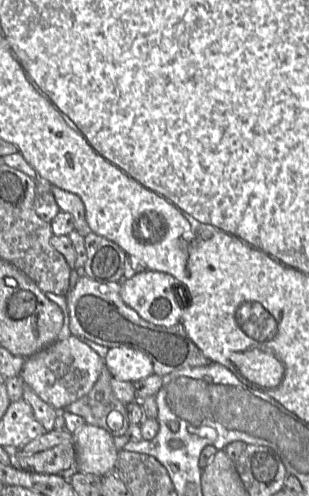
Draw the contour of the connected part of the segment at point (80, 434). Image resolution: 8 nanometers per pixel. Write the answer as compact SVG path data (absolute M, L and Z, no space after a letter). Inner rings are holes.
M84 424L77 429L73 433L75 469L98 476L113 473L119 453L113 438L105 429L95 425Z

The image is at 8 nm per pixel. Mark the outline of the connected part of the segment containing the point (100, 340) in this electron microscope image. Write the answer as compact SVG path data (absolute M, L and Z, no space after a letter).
M82 275L66 295L69 310L69 329L73 336L84 337L107 348L129 347L146 354L153 364L154 374L167 375L175 370L206 366L211 363L191 340L182 324L158 326L142 319L139 314L124 303L121 298L121 282L97 282Z

